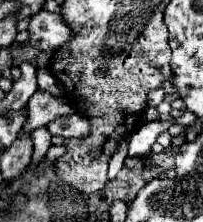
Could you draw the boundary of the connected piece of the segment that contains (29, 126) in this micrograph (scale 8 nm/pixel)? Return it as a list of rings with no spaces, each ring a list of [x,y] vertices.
[[[36,90],[28,102],[28,122],[26,122],[26,128],[22,128],[22,132],[32,132],[40,126],[54,122],[56,118],[70,116],[74,112],[76,108],[64,98],[54,98],[46,90]]]

